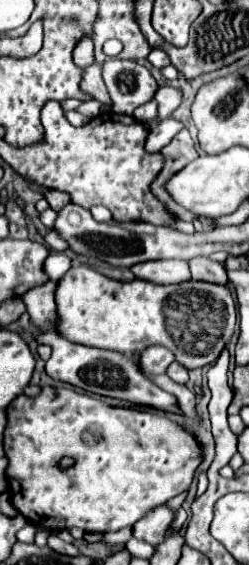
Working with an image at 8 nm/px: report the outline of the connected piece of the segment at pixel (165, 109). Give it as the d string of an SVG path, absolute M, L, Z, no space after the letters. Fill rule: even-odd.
M159 87L157 93L155 93L155 101L159 103L159 117L151 123L147 123L149 129L155 129L159 121L171 117L171 113L179 107L181 103L181 91L179 89L173 89L173 87Z

